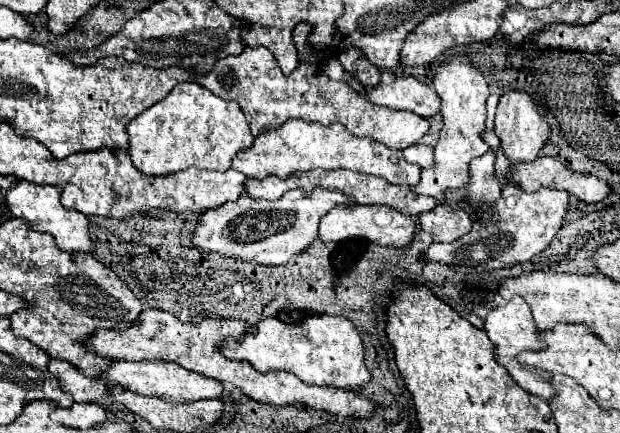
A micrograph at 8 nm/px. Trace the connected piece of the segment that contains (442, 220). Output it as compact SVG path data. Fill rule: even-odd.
M437 205L433 211L417 217L419 229L427 233L437 243L451 243L461 235L471 231L471 217L463 209L453 209L449 205Z

